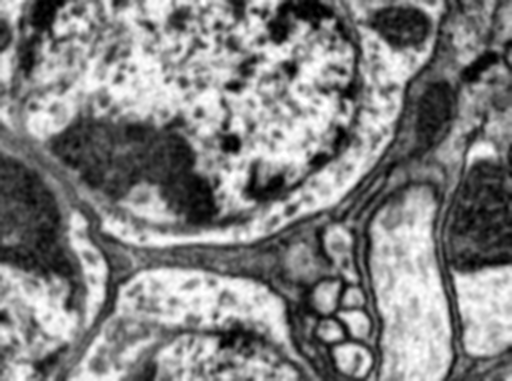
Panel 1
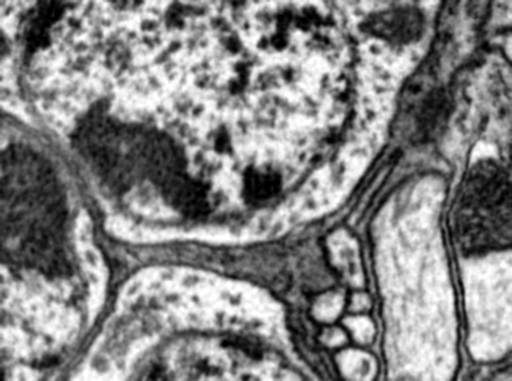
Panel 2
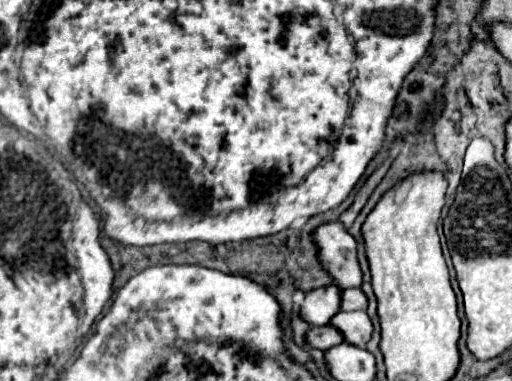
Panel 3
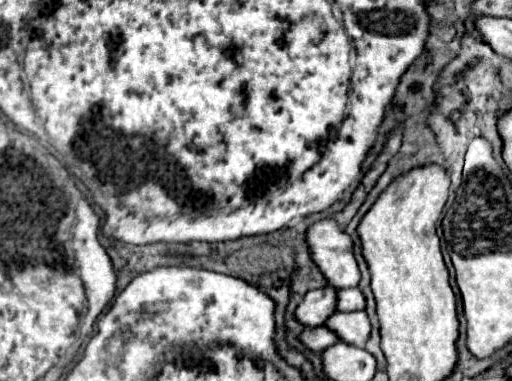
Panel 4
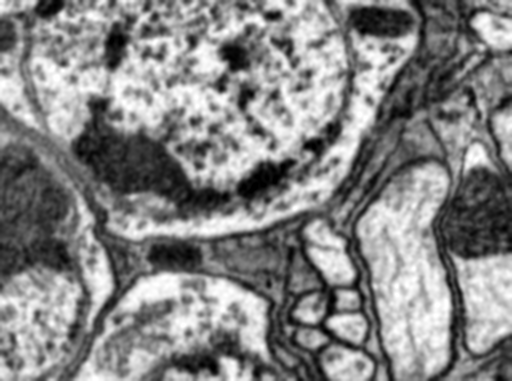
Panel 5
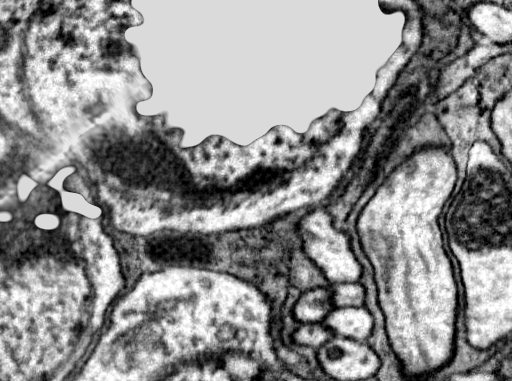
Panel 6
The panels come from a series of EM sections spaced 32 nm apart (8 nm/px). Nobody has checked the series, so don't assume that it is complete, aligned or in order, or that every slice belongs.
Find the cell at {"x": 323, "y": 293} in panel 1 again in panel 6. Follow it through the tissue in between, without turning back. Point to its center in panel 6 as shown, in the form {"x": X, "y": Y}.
{"x": 314, "y": 305}

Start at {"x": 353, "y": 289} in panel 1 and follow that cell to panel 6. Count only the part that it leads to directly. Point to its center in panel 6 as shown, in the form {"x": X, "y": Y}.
{"x": 344, "y": 294}

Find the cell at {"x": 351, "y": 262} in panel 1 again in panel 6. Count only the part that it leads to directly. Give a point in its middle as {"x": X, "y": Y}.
{"x": 331, "y": 248}

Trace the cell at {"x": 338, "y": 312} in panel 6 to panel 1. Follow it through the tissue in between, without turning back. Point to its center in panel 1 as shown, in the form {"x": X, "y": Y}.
{"x": 358, "y": 324}

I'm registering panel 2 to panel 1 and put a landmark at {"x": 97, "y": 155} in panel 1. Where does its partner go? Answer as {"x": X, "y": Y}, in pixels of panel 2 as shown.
{"x": 108, "y": 150}

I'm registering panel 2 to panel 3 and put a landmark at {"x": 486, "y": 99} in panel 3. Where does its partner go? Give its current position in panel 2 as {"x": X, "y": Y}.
{"x": 488, "y": 100}

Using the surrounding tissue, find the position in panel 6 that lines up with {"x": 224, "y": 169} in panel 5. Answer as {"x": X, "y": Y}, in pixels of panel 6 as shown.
{"x": 230, "y": 164}

